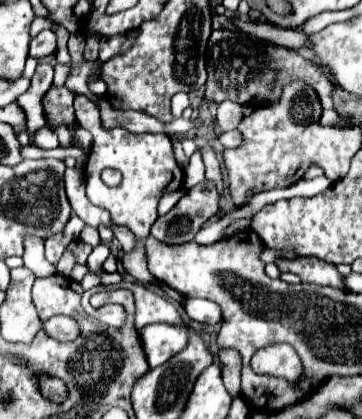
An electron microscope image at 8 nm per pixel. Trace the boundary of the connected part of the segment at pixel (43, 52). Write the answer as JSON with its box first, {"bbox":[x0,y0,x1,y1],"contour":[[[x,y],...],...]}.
{"bbox":[29,30,55,58],"contour":[[[43,30],[41,34],[37,34],[33,40],[31,40],[31,48],[29,48],[29,56],[31,58],[45,58],[45,56],[51,56],[55,52],[55,32],[53,30]]]}

